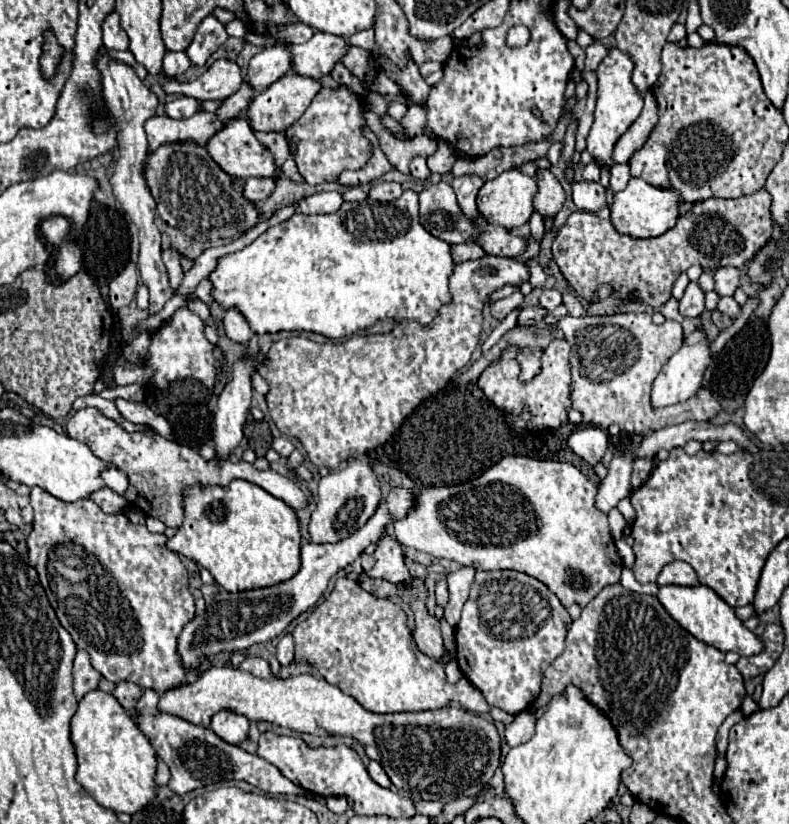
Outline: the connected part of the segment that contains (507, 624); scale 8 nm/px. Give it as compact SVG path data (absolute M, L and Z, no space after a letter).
M516 570L476 572L462 618L456 624L458 666L490 706L520 714L538 698L544 670L562 654L570 624L566 608L540 580Z

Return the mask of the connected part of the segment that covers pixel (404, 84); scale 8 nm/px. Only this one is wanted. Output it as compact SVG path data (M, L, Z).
M412 60L406 64L404 70L400 70L398 86L404 90L404 94L408 94L412 104L424 104L426 94L430 94L430 84L426 84L426 80L418 72L418 66Z

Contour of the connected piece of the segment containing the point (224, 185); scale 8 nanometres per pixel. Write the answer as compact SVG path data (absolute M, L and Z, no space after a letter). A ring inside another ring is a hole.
M170 142L166 146L160 146L154 152L148 152L146 156L146 170L144 170L146 186L156 200L156 212L158 216L172 228L178 228L188 236L190 240L198 242L218 242L218 240L228 240L236 238L248 230L252 230L258 224L260 210L256 202L250 202L244 198L244 194L238 194L234 190L234 178L226 174L208 154L206 146L198 146L196 142Z

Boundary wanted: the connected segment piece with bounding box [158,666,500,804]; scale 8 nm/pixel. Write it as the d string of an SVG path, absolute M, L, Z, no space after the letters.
M212 666L210 670L204 670L194 680L182 686L176 686L174 690L166 690L164 694L160 694L160 700L158 700L158 712L184 718L198 726L210 726L210 718L218 710L234 710L238 714L244 714L248 720L256 720L256 722L268 720L272 724L286 726L296 732L310 732L318 736L350 734L364 746L368 758L380 762L380 766L386 770L388 778L398 790L408 790L408 794L412 794L418 800L440 800L446 804L456 798L474 796L482 790L482 786L494 776L496 768L500 766L500 736L496 732L496 726L474 712L468 712L456 706L446 706L446 708L426 710L426 712L376 714L376 712L364 710L352 696L344 694L338 686L312 674L300 674L290 680L280 680L280 678L264 680L248 672L242 672L238 668Z

